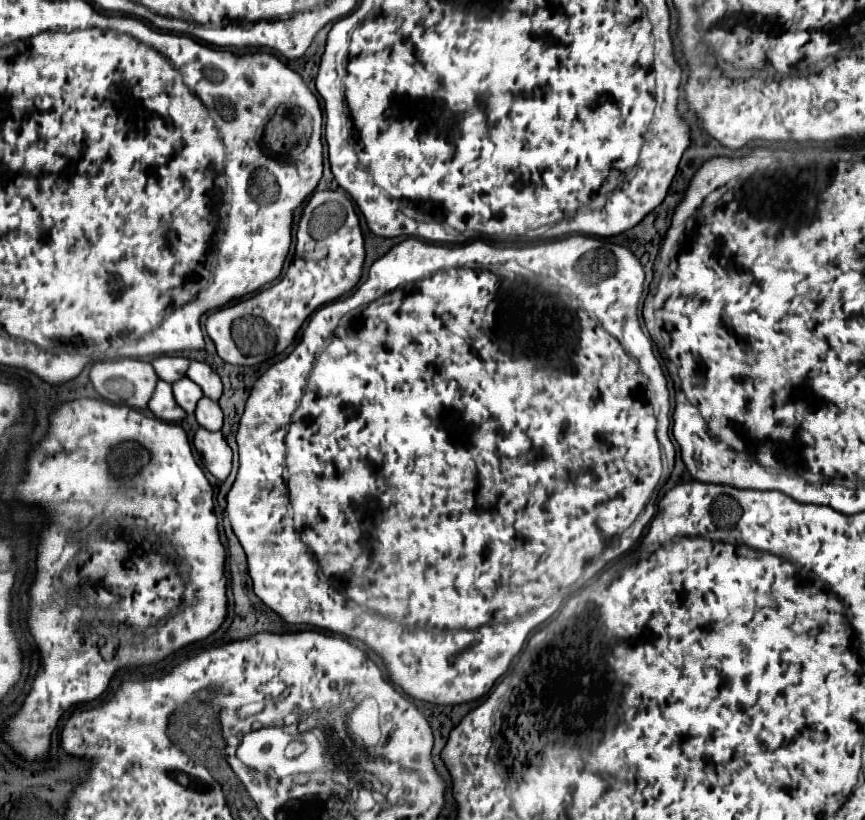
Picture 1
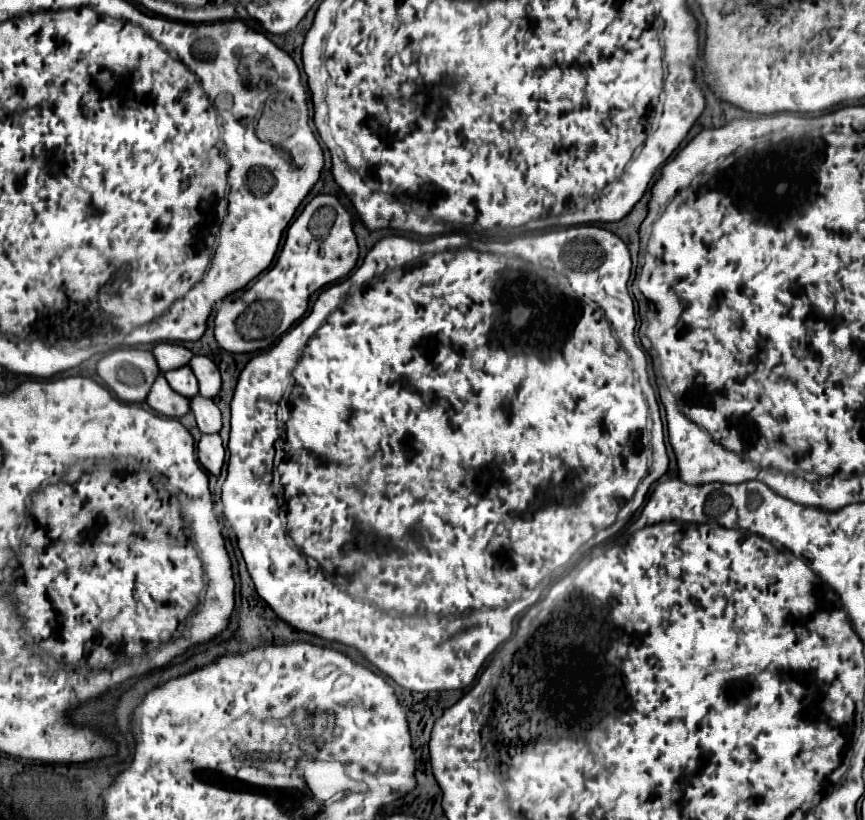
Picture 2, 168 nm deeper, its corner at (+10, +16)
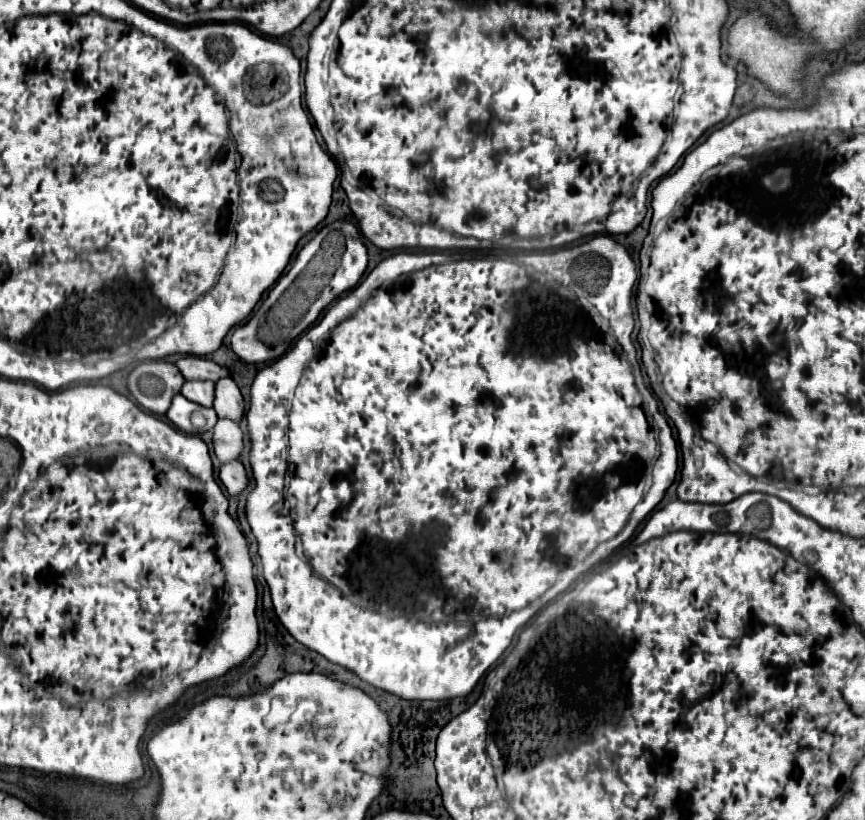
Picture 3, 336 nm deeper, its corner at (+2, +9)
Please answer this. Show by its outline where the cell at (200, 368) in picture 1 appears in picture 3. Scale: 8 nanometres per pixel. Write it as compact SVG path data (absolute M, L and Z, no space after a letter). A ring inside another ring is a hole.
M218 379L214 389L214 411L218 417L228 417L234 421L240 421L244 411L244 399L240 395L240 389L232 379Z

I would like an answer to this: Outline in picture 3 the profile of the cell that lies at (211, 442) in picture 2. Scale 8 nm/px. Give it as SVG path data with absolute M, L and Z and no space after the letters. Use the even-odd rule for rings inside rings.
M238 459L222 463L220 465L220 481L224 483L224 487L228 489L230 495L238 495L246 487L246 483L248 483L244 465Z

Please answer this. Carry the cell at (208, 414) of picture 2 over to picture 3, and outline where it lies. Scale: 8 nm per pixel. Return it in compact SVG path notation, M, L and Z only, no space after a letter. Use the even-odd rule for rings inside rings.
M218 419L218 423L212 429L214 433L214 453L224 463L230 459L238 459L242 451L242 431L236 421L232 419Z

